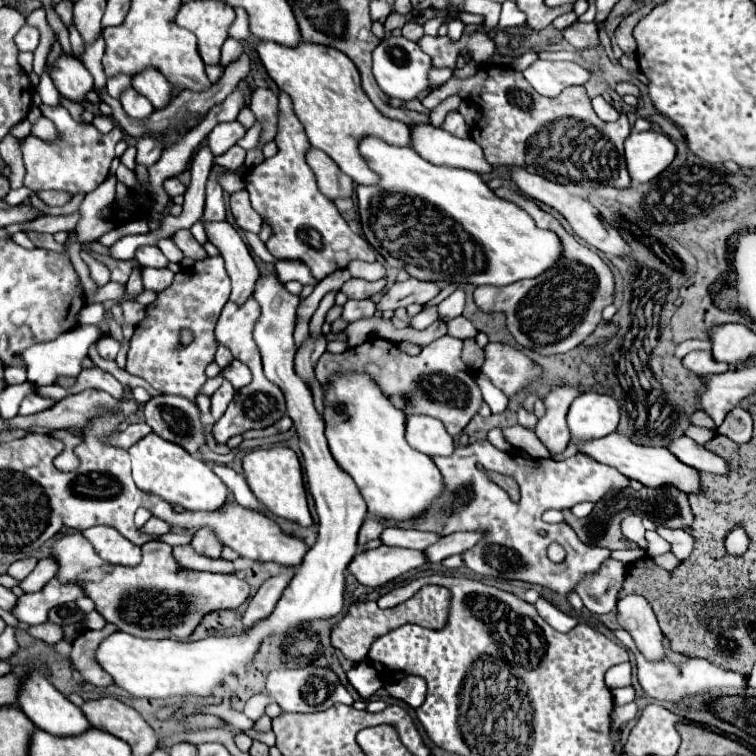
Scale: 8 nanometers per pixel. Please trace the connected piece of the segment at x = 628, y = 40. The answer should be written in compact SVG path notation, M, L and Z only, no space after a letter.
M655 3L647 5L647 7L643 7L643 9L639 9L639 11L635 11L635 13L631 13L631 15L627 15L627 17L621 19L619 27L615 29L615 39L617 39L617 45L621 47L623 53L627 53L627 51L633 53L635 51L635 39L631 35L633 27L635 27L635 23L639 23L639 19L641 19L643 13L651 11L651 7L655 7Z

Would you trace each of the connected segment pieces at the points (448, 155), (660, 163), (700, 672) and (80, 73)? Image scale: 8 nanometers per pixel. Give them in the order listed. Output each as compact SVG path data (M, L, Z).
M419 125L413 129L413 149L427 161L445 167L467 169L475 173L491 173L483 149L473 139L461 139L445 129L433 125Z
M657 131L631 133L625 139L625 161L631 183L647 183L657 177L675 157L673 141Z
M611 629L611 633L617 637L619 643L623 643L627 649L631 649L635 653L635 659L637 659L637 679L643 687L643 691L653 697L653 699L659 699L659 701L671 701L671 703L679 703L683 699L689 699L689 697L697 697L697 695L705 695L705 693L711 693L711 691L719 691L719 689L739 689L745 685L745 679L739 675L739 673L733 673L733 671L725 671L725 669L719 669L715 665L711 665L709 661L703 661L703 659L691 659L683 665L673 665L669 659L667 661L659 661L659 663L651 663L647 661L635 647L631 635L625 631L625 629Z
M61 55L51 69L51 79L61 97L81 105L87 103L87 93L93 89L93 77L81 61Z

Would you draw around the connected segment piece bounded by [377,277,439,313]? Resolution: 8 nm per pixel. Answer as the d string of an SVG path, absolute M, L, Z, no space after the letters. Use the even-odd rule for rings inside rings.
M407 279L405 283L395 283L377 303L377 311L393 311L397 307L407 307L411 303L429 303L437 295L437 283L427 283L427 281L417 281L417 279Z

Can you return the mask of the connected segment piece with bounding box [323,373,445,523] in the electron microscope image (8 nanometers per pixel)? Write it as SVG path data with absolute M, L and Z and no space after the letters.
M335 375L331 385L323 387L327 407L323 419L327 419L327 443L337 465L355 481L361 497L367 503L367 513L377 521L415 521L421 519L433 503L445 493L445 481L431 457L415 451L405 441L405 415L391 405L391 401L375 387L369 375Z

